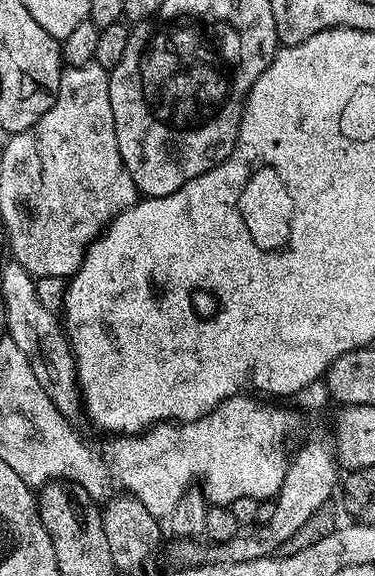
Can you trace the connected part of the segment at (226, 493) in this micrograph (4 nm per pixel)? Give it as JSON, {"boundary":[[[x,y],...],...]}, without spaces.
{"boundary":[[[239,395],[237,397],[229,397],[227,401],[222,401],[207,417],[202,417],[198,421],[183,421],[181,423],[163,423],[155,425],[148,429],[145,435],[118,435],[113,438],[114,441],[110,445],[110,477],[114,481],[119,481],[123,485],[125,492],[129,496],[135,497],[137,501],[142,503],[146,510],[153,517],[159,519],[169,518],[173,508],[180,503],[181,497],[187,493],[195,483],[193,481],[206,481],[204,486],[204,494],[207,502],[211,506],[224,505],[229,507],[236,499],[252,499],[253,501],[268,501],[278,496],[280,487],[284,483],[284,475],[286,474],[286,466],[288,464],[288,454],[282,448],[286,445],[286,436],[293,431],[298,425],[299,414],[293,408],[290,409],[273,409],[270,405],[261,405],[259,398],[254,395]]]}

